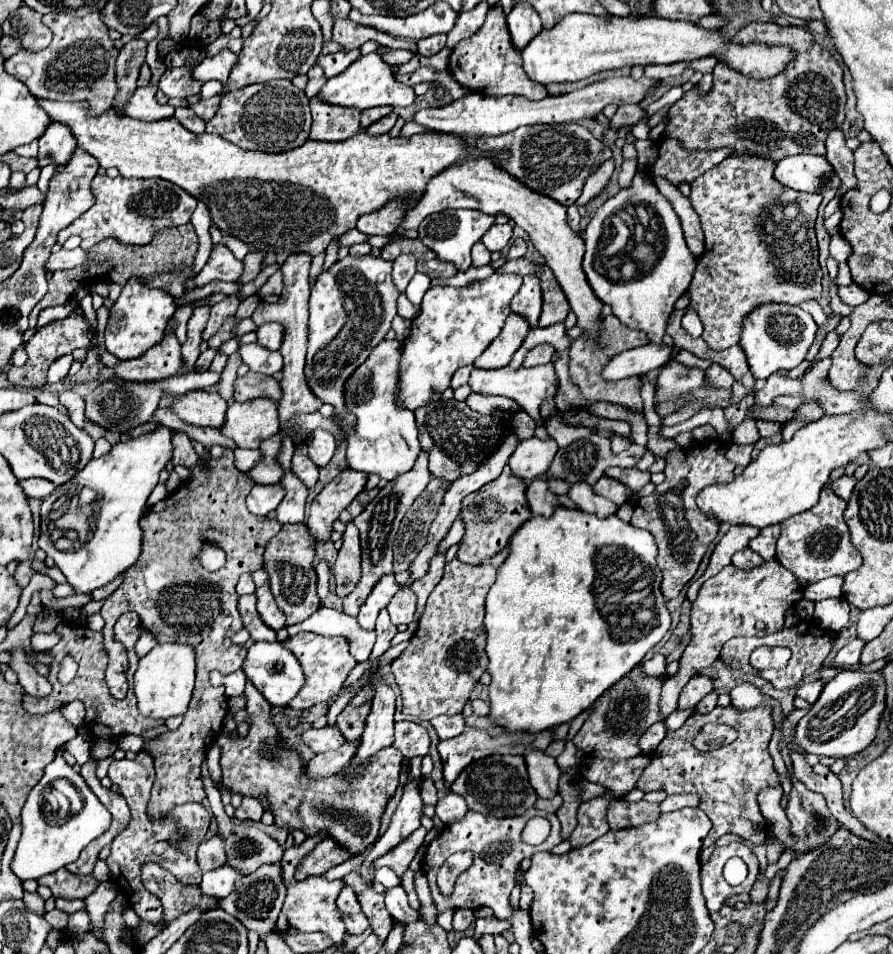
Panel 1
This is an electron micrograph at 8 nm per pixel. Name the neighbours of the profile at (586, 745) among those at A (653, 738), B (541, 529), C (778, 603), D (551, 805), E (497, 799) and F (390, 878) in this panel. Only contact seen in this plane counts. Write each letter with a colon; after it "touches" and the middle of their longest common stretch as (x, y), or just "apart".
A: touches (644, 733)
B: touches (616, 682)
C: touches (659, 701)
D: apart
E: apart
F: apart

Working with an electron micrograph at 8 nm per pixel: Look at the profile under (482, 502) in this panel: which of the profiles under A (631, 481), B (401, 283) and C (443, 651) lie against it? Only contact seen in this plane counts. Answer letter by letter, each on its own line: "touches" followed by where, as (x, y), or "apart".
A: apart
B: apart
C: touches (470, 563)

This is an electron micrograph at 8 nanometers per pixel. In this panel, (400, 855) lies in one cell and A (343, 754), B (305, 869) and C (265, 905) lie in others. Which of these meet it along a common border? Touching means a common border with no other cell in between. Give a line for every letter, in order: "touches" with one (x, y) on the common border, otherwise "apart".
A: apart
B: apart
C: apart

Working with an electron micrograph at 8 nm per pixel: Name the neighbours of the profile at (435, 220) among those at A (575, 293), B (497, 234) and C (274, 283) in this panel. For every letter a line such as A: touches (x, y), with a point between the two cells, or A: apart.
A: touches (456, 208)
B: touches (487, 231)
C: apart

